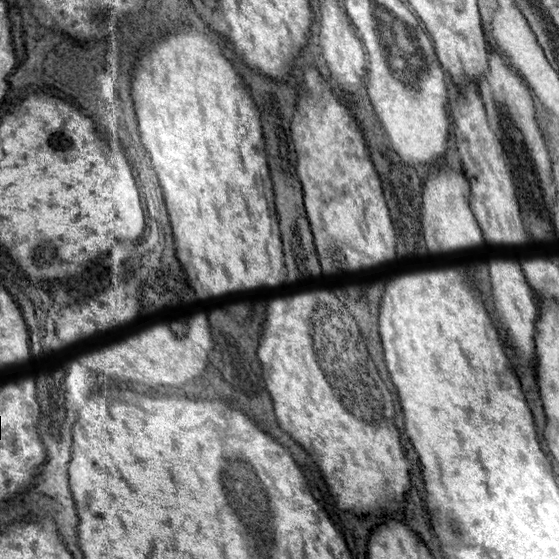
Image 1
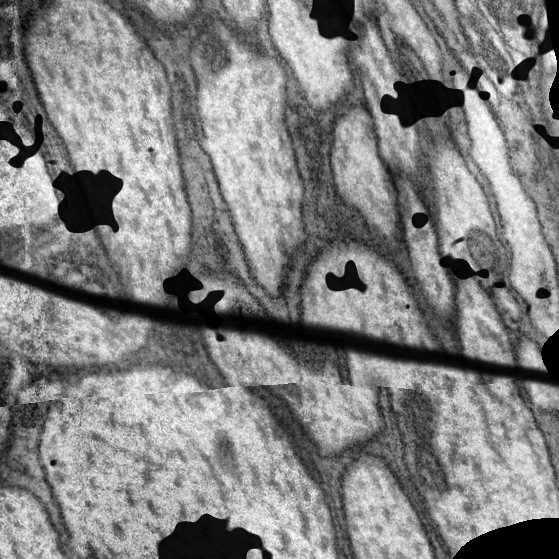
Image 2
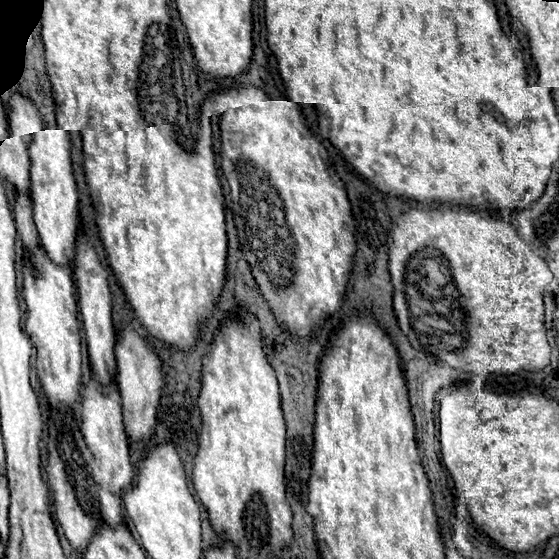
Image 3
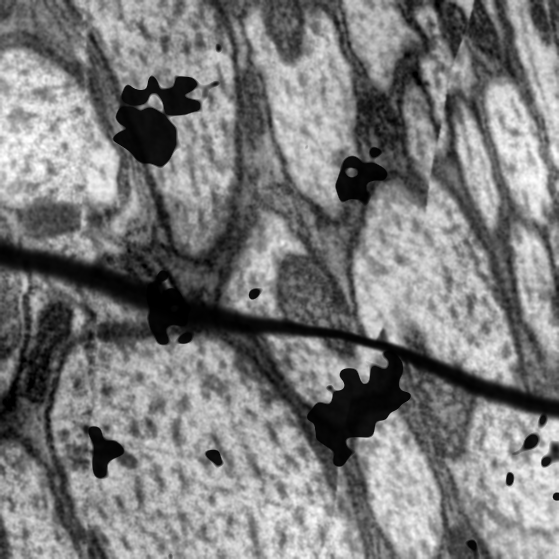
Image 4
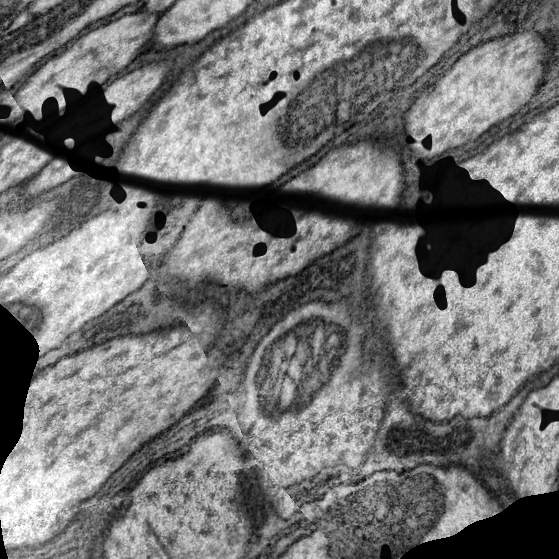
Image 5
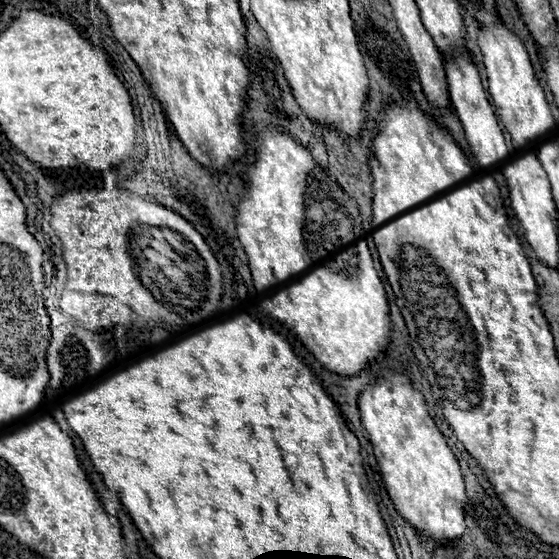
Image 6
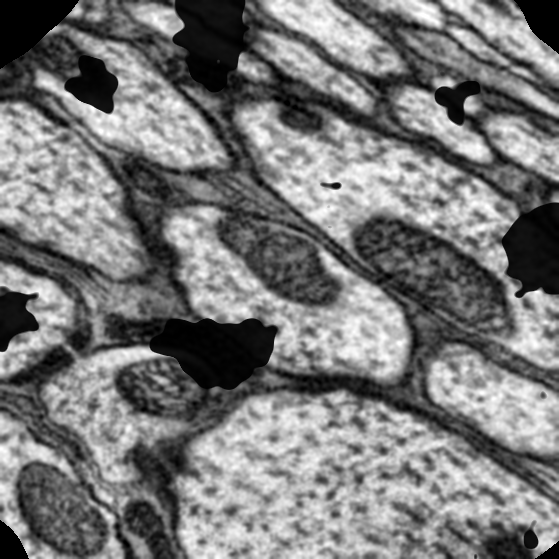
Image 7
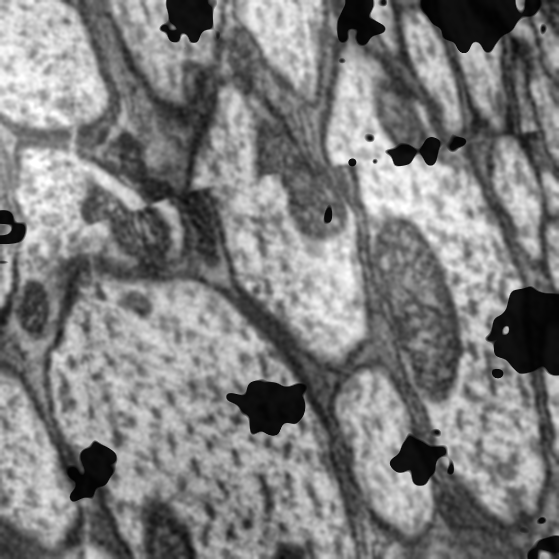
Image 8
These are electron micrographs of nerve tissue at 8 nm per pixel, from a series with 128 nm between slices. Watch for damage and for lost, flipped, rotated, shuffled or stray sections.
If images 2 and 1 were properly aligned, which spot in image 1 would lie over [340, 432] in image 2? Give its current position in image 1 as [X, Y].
[365, 480]

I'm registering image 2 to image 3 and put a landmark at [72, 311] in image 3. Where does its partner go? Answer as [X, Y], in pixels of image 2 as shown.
[437, 215]

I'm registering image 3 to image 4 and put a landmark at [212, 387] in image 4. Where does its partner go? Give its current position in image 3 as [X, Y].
[396, 154]

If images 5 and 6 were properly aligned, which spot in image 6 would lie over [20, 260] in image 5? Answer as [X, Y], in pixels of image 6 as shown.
[348, 2]

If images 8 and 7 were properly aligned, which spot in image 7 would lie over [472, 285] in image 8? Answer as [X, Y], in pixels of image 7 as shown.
[448, 209]

